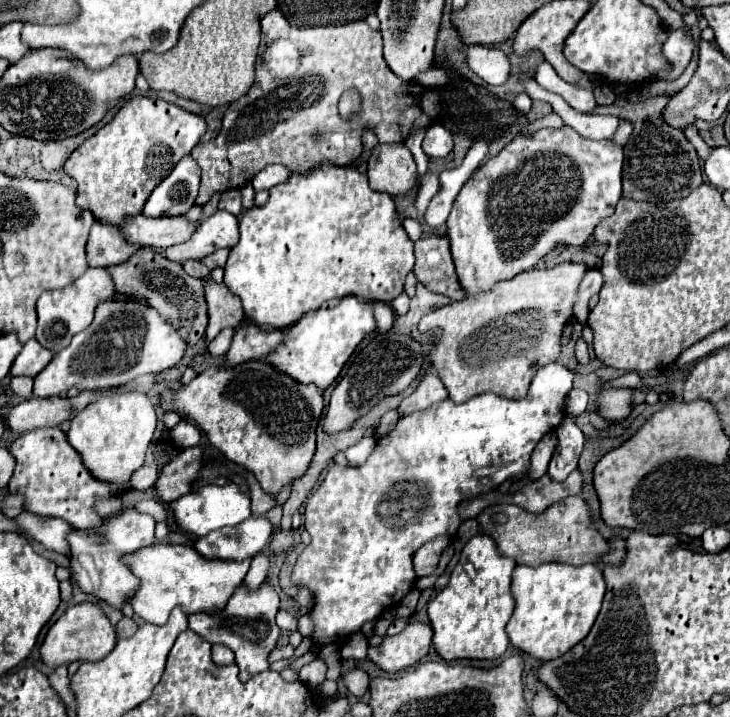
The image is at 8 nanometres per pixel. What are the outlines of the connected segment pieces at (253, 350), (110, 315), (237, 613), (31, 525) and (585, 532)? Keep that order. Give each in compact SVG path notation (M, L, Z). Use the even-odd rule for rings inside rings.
M249 323L235 329L235 337L225 355L225 365L239 365L245 361L261 359L271 353L283 339L283 331L263 331L259 325Z
M135 299L105 301L97 307L93 323L77 333L69 347L55 353L53 361L35 377L33 397L65 397L71 387L81 391L119 387L135 377L175 367L185 349L177 331L161 321L161 315L149 305Z
M263 583L257 591L247 591L245 585L241 585L229 599L221 615L209 615L209 613L189 615L189 629L209 643L227 645L235 653L235 663L241 669L239 679L249 681L253 675L269 669L267 657L277 647L279 641L279 627L275 623L277 611L279 611L279 597L269 583Z
M23 511L15 521L43 547L57 551L57 553L63 553L63 555L69 555L67 533L71 533L73 527L67 521L59 521L55 517L51 517L47 521L39 521L39 517L29 513L29 511Z
M567 497L551 505L547 511L535 515L517 505L499 505L495 511L507 517L505 523L491 521L489 509L483 511L477 521L481 531L495 539L499 551L505 557L515 559L519 565L539 567L543 563L569 563L569 565L583 565L583 563L599 563L601 557L607 553L609 545L599 531L595 531L593 521L589 519L587 503L581 497Z

